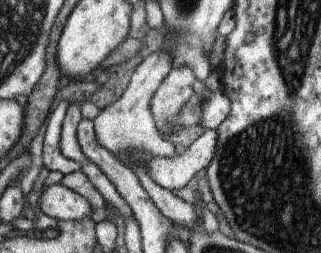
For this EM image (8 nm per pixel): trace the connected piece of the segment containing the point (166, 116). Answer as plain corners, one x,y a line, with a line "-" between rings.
171,68
158,89
152,94
149,103
150,114
156,130
167,136
172,126
178,122
178,112
192,96
194,74
190,68

